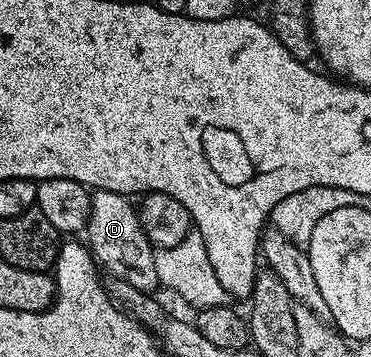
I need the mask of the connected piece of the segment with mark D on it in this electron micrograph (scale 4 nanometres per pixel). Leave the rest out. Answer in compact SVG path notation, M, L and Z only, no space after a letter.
M96 190L90 198L91 209L86 219L85 243L92 256L102 266L103 263L107 266L108 276L129 281L129 285L139 291L154 292L154 287L158 288L161 283L161 270L155 264L156 248L151 246L139 223L136 204L128 196L112 191Z

